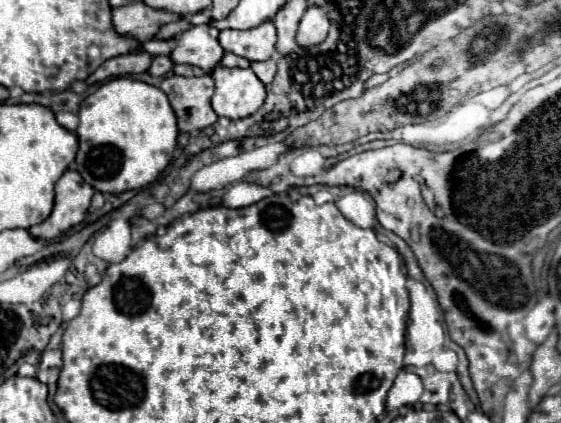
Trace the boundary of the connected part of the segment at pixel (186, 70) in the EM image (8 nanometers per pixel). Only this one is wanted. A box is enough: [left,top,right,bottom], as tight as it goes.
[174,64,210,76]

